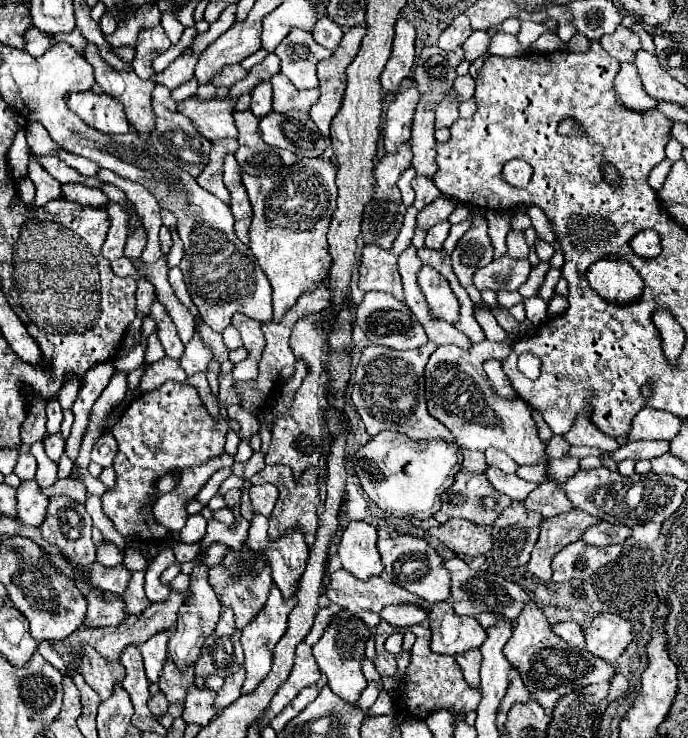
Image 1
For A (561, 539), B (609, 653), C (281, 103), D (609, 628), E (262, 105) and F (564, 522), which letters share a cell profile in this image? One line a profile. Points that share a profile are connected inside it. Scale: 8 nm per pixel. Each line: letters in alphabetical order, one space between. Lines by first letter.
A F
B D
C
E

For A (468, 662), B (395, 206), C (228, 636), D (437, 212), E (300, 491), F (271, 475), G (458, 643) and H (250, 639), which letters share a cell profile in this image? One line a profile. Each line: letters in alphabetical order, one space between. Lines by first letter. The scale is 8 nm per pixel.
A
B
C
D
E F
G
H

